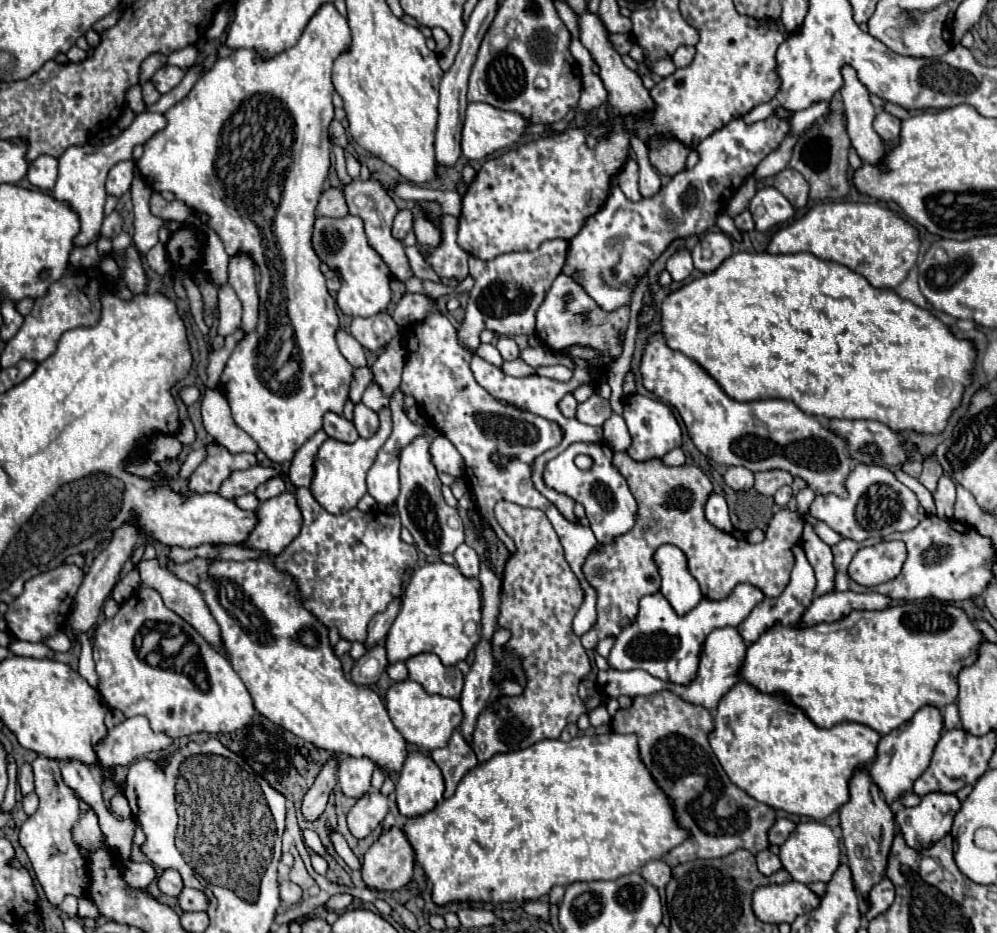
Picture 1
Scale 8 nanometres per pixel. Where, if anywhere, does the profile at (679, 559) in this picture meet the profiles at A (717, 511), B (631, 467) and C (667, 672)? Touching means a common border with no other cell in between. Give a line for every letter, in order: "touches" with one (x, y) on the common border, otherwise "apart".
A: apart
B: touches (686, 564)
C: touches (672, 607)

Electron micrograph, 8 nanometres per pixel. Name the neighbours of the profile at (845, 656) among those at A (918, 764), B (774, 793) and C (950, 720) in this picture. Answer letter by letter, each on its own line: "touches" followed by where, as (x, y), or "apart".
A: touches (912, 716)
B: touches (806, 713)
C: touches (947, 704)

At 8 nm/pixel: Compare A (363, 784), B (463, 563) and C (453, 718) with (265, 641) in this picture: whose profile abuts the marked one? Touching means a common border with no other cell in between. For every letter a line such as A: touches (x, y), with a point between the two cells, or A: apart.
A: touches (360, 756)
B: apart
C: touches (392, 722)

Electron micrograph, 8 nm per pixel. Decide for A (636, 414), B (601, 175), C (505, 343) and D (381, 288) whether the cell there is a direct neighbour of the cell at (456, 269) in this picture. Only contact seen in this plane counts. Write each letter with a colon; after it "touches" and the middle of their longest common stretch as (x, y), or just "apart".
A: apart
B: touches (457, 239)
C: apart
D: apart

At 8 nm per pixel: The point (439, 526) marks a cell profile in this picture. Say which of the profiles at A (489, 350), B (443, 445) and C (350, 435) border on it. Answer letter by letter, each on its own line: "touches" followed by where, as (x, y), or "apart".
A: apart
B: touches (430, 457)
C: apart

